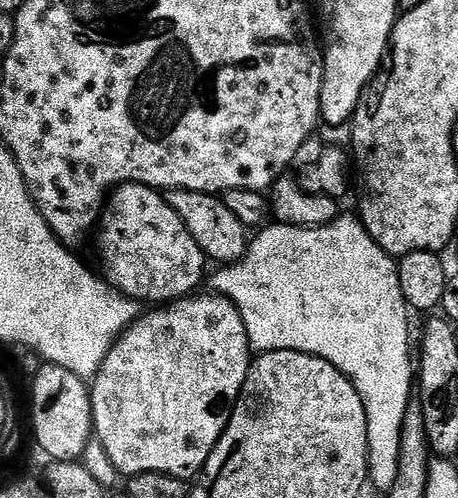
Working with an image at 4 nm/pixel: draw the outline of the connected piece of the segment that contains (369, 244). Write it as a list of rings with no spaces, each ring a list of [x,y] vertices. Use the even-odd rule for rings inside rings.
[[[351,217],[309,226],[274,223],[268,229],[260,228],[260,233],[250,238],[242,260],[219,269],[214,292],[234,305],[243,320],[248,342],[254,348],[256,345],[256,350],[264,353],[301,351],[325,359],[349,378],[362,400],[375,401],[383,389],[395,389],[395,409],[391,409],[391,417],[379,417],[383,405],[371,405],[375,433],[367,434],[375,437],[375,453],[383,457],[383,449],[395,449],[395,437],[401,439],[404,425],[399,422],[399,409],[404,408],[399,401],[403,401],[403,389],[413,389],[409,373],[411,357],[407,354],[409,309],[399,286],[396,262],[367,234],[362,224]],[[379,421],[387,421],[383,433],[379,433]]]

